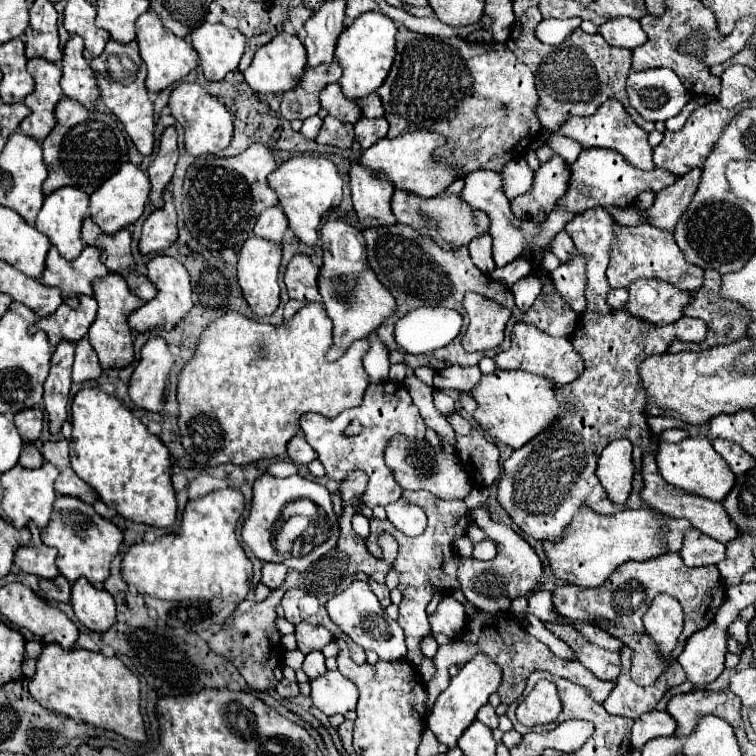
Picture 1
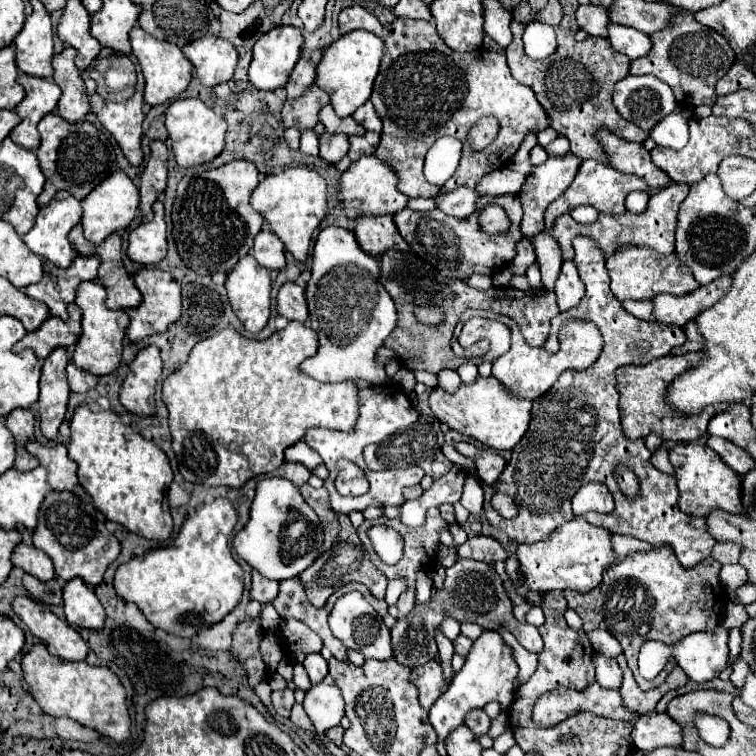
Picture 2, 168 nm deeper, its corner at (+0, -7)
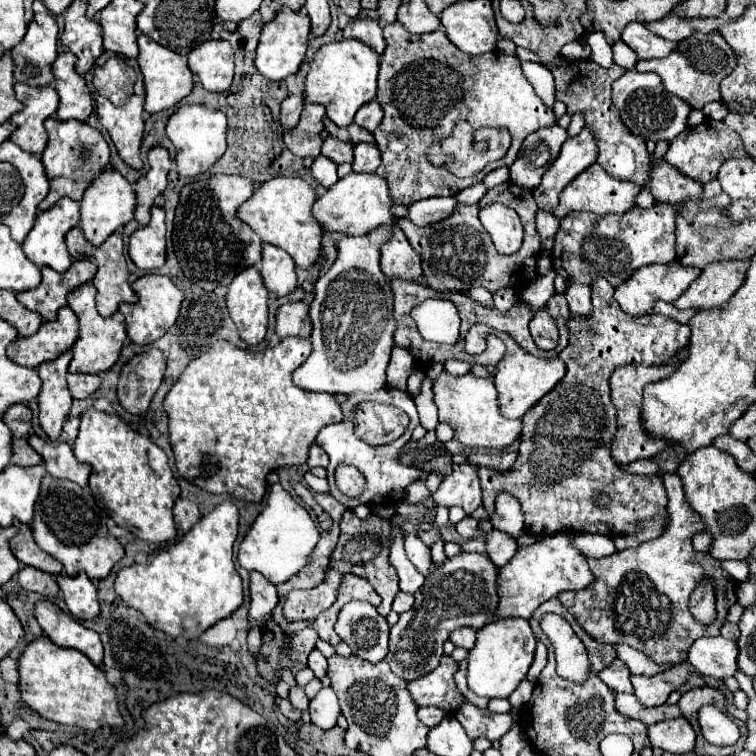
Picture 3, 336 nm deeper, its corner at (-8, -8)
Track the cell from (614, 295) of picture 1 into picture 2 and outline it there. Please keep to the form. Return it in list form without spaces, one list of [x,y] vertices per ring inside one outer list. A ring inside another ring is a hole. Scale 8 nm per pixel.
[[[625,299],[621,301],[621,307],[625,311],[629,311],[633,317],[637,319],[645,319],[645,321],[653,321],[653,315],[651,315],[651,301],[635,301],[635,299]]]

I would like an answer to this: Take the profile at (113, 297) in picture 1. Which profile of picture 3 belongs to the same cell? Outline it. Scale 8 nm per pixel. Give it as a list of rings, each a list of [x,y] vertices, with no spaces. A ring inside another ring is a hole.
[[[81,284],[81,288],[75,288],[73,292],[69,292],[67,298],[67,306],[75,312],[77,320],[79,320],[79,334],[77,340],[71,346],[71,364],[69,364],[69,372],[83,372],[83,374],[103,374],[107,372],[119,358],[119,352],[123,348],[123,340],[125,340],[125,322],[123,316],[119,312],[115,312],[109,318],[99,316],[99,312],[95,310],[95,288],[93,284]]]

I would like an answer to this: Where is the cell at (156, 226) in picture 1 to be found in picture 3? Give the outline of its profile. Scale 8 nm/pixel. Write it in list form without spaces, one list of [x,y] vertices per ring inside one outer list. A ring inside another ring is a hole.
[[[159,206],[151,208],[151,222],[143,228],[137,228],[129,238],[129,258],[141,270],[157,270],[165,264],[165,212]]]

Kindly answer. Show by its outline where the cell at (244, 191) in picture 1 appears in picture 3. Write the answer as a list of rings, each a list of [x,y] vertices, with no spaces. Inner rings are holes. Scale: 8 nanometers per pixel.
[[[213,174],[205,180],[195,180],[181,190],[175,210],[173,250],[183,274],[205,292],[211,292],[217,286],[229,286],[241,270],[261,262],[261,238],[247,224],[241,224],[235,218],[237,208],[251,194],[253,182],[249,178],[225,174]]]

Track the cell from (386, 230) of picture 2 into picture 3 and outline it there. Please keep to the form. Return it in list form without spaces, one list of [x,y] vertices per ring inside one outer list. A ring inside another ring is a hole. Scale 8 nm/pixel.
[[[395,228],[393,238],[381,248],[381,270],[389,280],[421,280],[421,258],[413,252],[401,228]]]

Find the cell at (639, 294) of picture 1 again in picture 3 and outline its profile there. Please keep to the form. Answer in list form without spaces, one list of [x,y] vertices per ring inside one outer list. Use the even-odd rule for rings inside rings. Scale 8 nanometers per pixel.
[[[725,260],[705,266],[701,276],[673,304],[681,310],[685,308],[705,310],[725,304],[743,284],[749,264],[751,264],[749,260]]]

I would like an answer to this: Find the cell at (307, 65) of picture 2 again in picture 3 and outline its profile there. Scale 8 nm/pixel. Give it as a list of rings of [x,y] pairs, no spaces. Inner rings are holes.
[[[303,94],[287,96],[283,100],[283,104],[281,104],[281,116],[279,116],[283,130],[289,130],[289,128],[293,128],[299,122],[301,108],[303,108]]]

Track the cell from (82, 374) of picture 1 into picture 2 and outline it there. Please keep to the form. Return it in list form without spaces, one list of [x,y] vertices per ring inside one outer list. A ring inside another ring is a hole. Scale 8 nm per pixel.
[[[69,361],[69,365],[67,365],[67,381],[69,381],[69,387],[73,393],[87,393],[89,389],[93,389],[97,385],[97,377],[91,375],[89,371],[75,367],[73,361]]]

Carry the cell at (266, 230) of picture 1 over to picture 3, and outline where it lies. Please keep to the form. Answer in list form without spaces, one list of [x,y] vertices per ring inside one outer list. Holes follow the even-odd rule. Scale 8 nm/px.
[[[263,244],[261,278],[265,282],[265,288],[275,296],[287,296],[297,286],[293,260],[287,256],[285,250],[269,244]]]

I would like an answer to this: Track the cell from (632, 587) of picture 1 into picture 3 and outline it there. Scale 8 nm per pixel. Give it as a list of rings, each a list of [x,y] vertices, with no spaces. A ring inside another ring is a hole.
[[[663,474],[663,484],[667,490],[667,512],[669,522],[665,532],[651,542],[641,544],[641,548],[629,548],[625,552],[615,552],[607,558],[589,558],[589,568],[595,576],[595,582],[589,584],[583,590],[577,592],[561,592],[557,598],[559,602],[575,616],[579,626],[593,636],[595,640],[603,644],[627,644],[639,652],[645,652],[651,660],[657,664],[681,664],[687,660],[689,646],[701,638],[701,636],[719,636],[719,630],[727,618],[729,608],[737,602],[737,580],[731,580],[731,576],[721,568],[721,562],[709,556],[709,552],[697,552],[693,548],[693,536],[701,530],[705,530],[705,524],[701,516],[693,510],[689,510],[689,504],[683,494],[683,484],[677,474]],[[703,576],[713,576],[715,580],[715,596],[717,596],[717,620],[713,624],[699,624],[689,612],[689,596],[693,588],[699,584]]]

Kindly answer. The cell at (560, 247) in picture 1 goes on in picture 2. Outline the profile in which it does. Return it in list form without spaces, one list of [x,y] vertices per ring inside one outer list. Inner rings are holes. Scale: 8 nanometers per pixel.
[[[573,259],[563,261],[563,267],[553,291],[557,295],[557,305],[561,311],[569,311],[571,307],[577,307],[579,301],[583,299],[585,287],[577,275],[577,267]]]

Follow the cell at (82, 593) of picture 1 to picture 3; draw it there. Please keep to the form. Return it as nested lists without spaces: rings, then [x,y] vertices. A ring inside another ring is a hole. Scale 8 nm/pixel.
[[[85,574],[77,576],[57,576],[57,584],[63,592],[65,604],[69,612],[79,620],[93,620],[99,614],[99,602],[97,602],[97,590],[91,584],[91,580]]]

